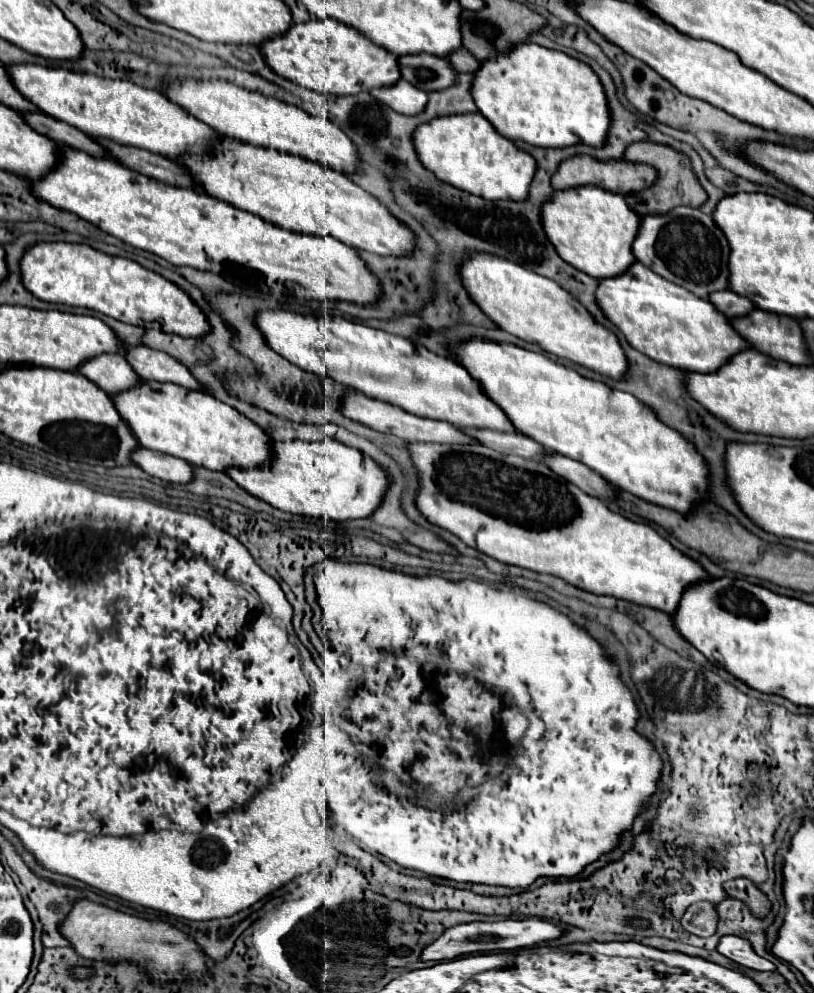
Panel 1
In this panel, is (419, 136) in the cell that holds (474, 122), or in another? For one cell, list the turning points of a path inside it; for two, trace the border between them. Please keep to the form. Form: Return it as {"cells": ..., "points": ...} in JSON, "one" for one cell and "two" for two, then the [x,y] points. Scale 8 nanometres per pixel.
{"cells":"one","points":[[465,134]]}

